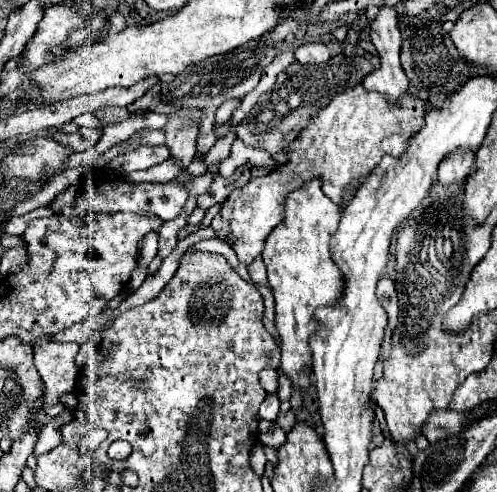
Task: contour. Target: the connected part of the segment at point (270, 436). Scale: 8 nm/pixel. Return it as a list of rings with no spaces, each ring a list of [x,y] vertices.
[[[272,426],[266,434],[260,434],[260,442],[270,448],[280,448],[284,444],[284,440],[286,440],[286,434],[278,426]]]

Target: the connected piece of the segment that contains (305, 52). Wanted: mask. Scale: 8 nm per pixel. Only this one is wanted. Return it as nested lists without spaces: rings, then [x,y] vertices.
[[[304,44],[296,50],[296,59],[304,65],[321,64],[330,60],[330,52],[324,44]]]

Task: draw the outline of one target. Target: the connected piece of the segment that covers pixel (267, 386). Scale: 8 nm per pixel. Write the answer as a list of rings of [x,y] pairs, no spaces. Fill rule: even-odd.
[[[264,370],[264,372],[260,372],[260,382],[262,382],[262,388],[268,394],[276,392],[276,388],[278,388],[278,372],[276,370]]]

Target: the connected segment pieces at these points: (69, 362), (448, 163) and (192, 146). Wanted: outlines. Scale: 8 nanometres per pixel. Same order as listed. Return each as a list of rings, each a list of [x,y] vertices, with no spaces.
[[[50,342],[34,348],[34,364],[44,380],[44,404],[36,412],[36,434],[44,430],[52,418],[46,414],[46,410],[54,404],[60,402],[62,394],[68,394],[74,390],[76,384],[76,374],[78,368],[74,366],[74,358],[78,354],[80,346],[78,344],[60,344],[60,342]]]
[[[456,152],[450,158],[444,158],[444,162],[438,166],[438,182],[442,186],[460,184],[474,172],[474,152]]]
[[[172,114],[172,122],[166,130],[166,146],[170,148],[170,156],[182,166],[188,168],[192,162],[192,156],[196,156],[196,136],[198,128],[194,124],[188,124],[188,128],[178,126],[178,114]]]

